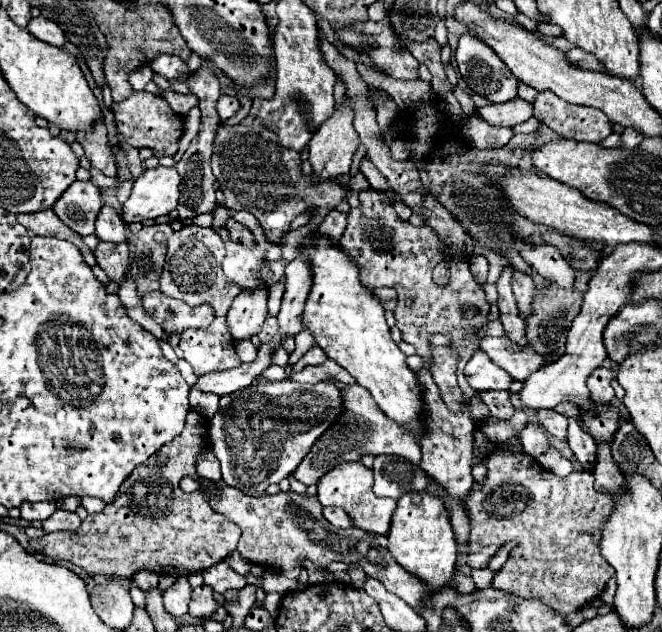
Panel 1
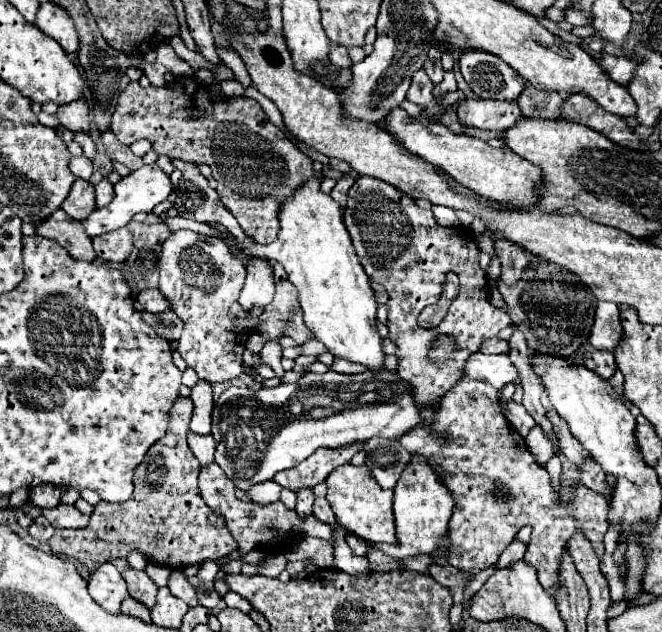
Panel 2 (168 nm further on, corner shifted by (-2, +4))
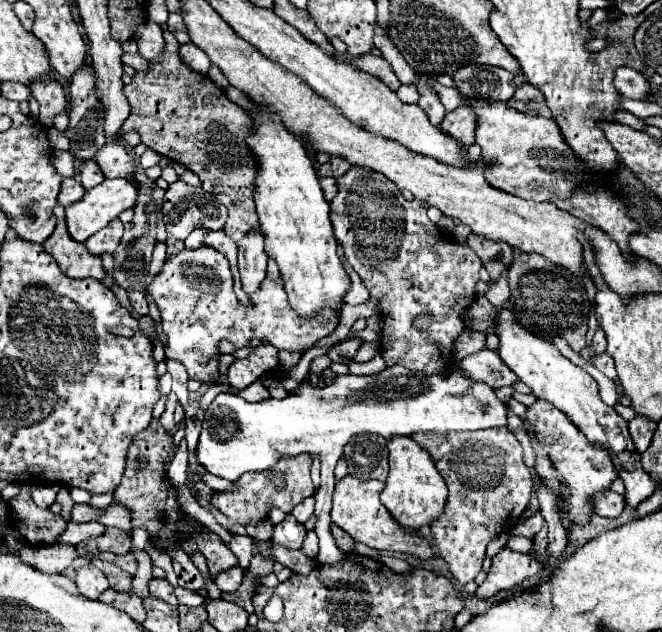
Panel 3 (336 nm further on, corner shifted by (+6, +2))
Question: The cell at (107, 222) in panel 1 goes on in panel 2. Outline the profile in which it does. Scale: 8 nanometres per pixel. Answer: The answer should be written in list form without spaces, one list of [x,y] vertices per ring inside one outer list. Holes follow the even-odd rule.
[[[103,179],[95,185],[95,197],[97,197],[97,207],[107,205],[113,199],[113,185],[109,183],[109,179]]]

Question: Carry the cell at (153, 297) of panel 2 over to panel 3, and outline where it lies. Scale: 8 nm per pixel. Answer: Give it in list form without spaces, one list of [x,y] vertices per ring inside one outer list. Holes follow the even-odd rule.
[[[131,291],[131,293],[129,293],[129,301],[131,301],[131,307],[133,307],[139,315],[147,315],[147,313],[149,313],[147,297],[145,297],[143,291]]]

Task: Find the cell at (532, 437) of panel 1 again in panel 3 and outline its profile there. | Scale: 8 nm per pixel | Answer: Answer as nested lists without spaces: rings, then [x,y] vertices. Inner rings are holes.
[[[401,365],[387,367],[371,377],[355,377],[355,375],[337,375],[329,385],[313,385],[311,381],[301,381],[297,393],[289,393],[283,399],[263,399],[257,403],[249,403],[233,393],[219,393],[209,409],[205,411],[203,431],[197,445],[197,457],[201,465],[207,467],[209,473],[223,477],[227,481],[237,481],[243,473],[251,471],[267,471],[283,457],[293,457],[301,453],[319,455],[321,459],[321,501],[315,503],[315,533],[319,537],[319,555],[317,563],[339,563],[343,559],[343,551],[337,547],[337,541],[331,533],[331,495],[335,487],[333,469],[337,461],[343,457],[343,447],[355,435],[377,433],[385,439],[393,439],[399,435],[411,435],[417,431],[435,431],[435,433],[451,433],[451,431],[473,431],[473,429],[489,429],[507,425],[507,407],[497,399],[495,391],[485,383],[471,383],[457,367],[439,375],[423,375],[417,371],[409,371]]]

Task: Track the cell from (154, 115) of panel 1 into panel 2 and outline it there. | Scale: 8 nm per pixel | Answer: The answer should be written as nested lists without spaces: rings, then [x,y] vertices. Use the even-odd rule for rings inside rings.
[[[177,77],[173,83],[165,87],[149,85],[147,89],[143,89],[137,81],[131,81],[121,91],[117,109],[113,113],[111,131],[123,145],[131,145],[137,139],[149,139],[159,155],[209,165],[213,171],[213,179],[217,179],[219,183],[217,193],[223,205],[237,217],[245,235],[251,237],[255,243],[275,241],[279,229],[277,209],[289,193],[303,185],[307,177],[317,175],[319,179],[323,179],[323,175],[313,169],[313,161],[307,155],[303,155],[287,139],[287,135],[267,119],[257,101],[241,97],[215,97],[211,95],[209,85],[197,81],[195,77]]]

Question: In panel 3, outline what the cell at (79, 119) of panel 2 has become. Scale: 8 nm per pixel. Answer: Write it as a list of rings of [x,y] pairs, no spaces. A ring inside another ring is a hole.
[[[45,77],[41,83],[33,83],[31,91],[33,91],[33,97],[37,99],[37,103],[41,105],[41,113],[37,117],[39,123],[43,127],[53,127],[53,117],[69,109],[69,101],[65,97],[61,83],[51,77],[49,79]]]

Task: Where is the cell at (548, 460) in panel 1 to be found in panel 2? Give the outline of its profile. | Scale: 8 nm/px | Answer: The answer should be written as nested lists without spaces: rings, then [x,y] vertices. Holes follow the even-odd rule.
[[[557,455],[551,457],[551,461],[547,463],[547,473],[549,473],[549,479],[551,479],[551,485],[555,489],[559,489],[559,475],[561,475],[561,459]]]

